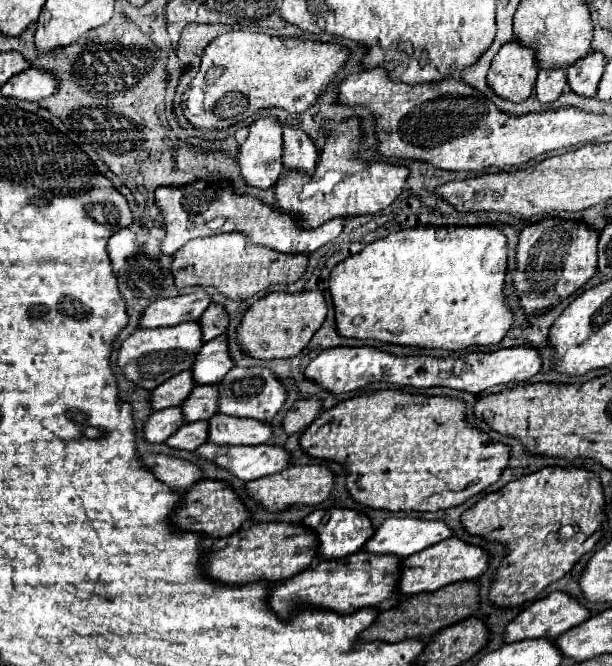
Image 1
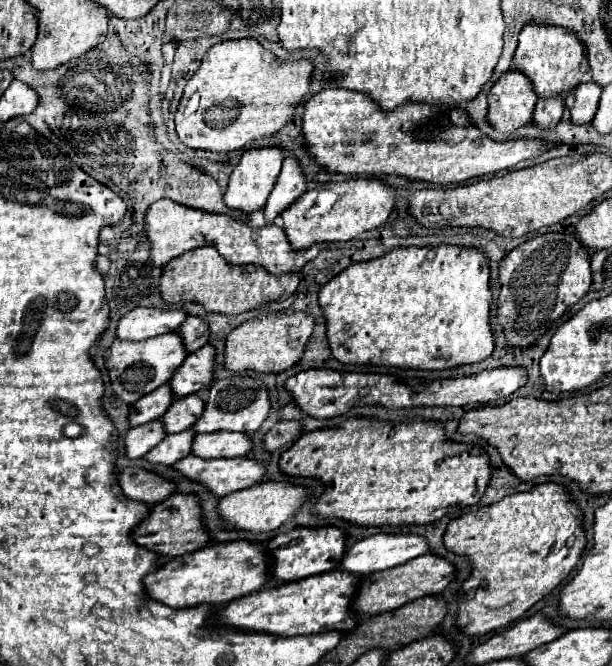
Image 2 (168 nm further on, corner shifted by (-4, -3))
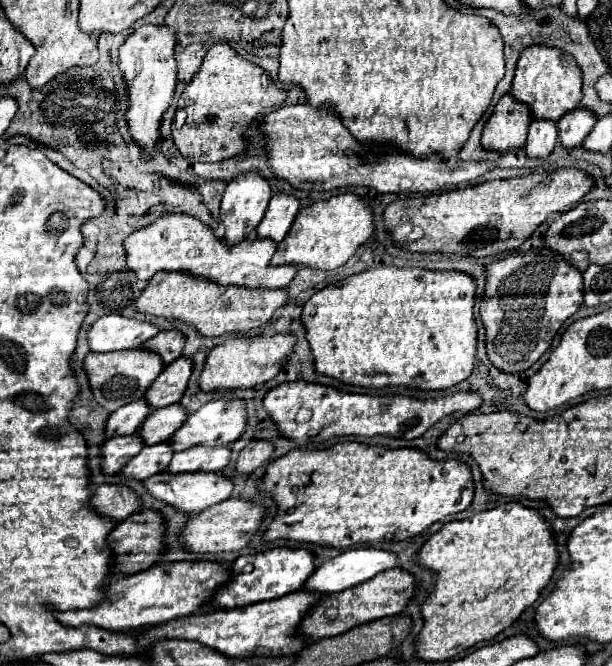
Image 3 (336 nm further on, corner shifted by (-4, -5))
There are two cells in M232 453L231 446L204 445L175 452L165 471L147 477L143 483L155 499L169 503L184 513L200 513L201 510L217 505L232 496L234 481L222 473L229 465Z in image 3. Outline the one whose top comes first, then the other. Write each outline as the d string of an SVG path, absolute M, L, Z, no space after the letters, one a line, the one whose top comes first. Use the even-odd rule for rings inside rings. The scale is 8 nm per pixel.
M198 445L175 452L165 472L222 472L229 465L232 453L231 446L205 447Z
M162 471L162 473L156 473L143 480L146 484L148 492L154 496L155 499L162 500L172 507L175 507L178 511L184 513L200 513L203 509L208 509L212 505L217 505L225 499L229 499L232 496L232 490L234 490L234 481L230 477L226 477L222 472L205 472L205 471L193 471L187 473L168 473Z

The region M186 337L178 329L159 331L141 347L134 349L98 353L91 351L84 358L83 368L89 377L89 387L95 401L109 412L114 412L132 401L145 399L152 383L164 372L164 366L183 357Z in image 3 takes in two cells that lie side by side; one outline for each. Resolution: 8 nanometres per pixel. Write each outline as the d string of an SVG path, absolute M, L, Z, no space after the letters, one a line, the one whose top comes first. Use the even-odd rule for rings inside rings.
M169 329L169 331L159 331L147 344L141 346L159 353L165 365L170 365L172 361L183 357L185 344L186 337L182 331Z
M134 349L98 353L91 351L83 360L83 368L89 377L89 387L95 401L109 412L114 412L132 401L145 399L152 383L164 372L161 355L150 349Z

